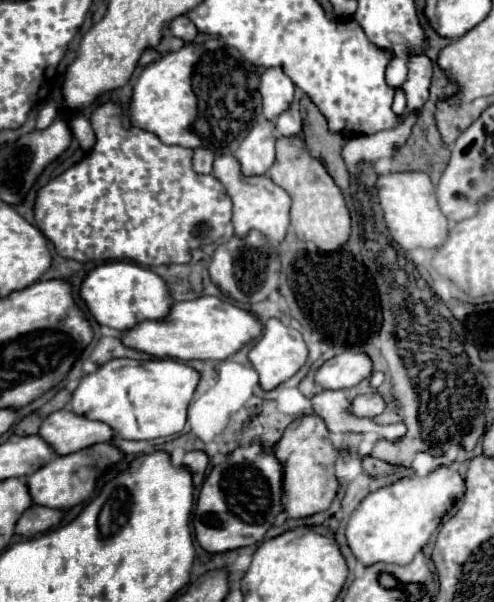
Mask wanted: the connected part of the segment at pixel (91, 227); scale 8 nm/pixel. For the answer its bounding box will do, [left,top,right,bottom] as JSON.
[34,104,232,266]

